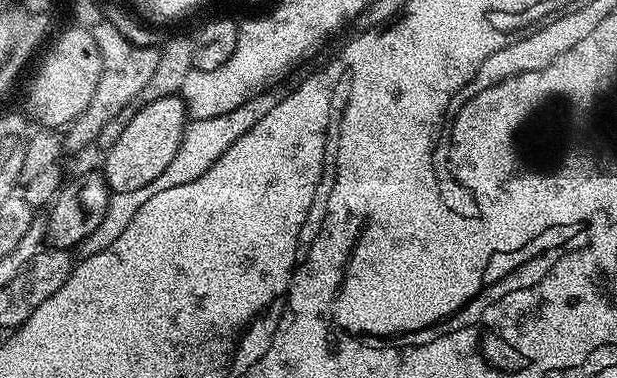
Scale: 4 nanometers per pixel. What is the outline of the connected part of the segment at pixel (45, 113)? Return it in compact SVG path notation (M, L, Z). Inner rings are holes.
M79 26L65 31L46 56L29 92L27 106L30 117L46 129L66 127L83 114L89 106L103 67L103 54L97 47L92 29Z

